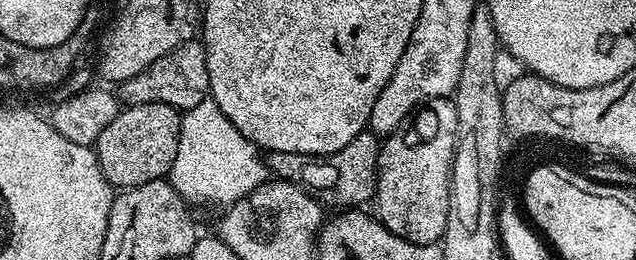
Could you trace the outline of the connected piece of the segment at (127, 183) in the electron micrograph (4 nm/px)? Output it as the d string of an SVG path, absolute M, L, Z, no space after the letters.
M136 104L119 109L116 120L100 132L96 143L98 163L115 188L129 188L166 178L179 144L181 111L168 104Z

